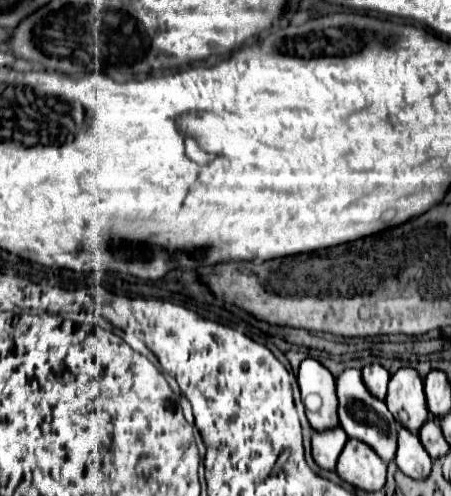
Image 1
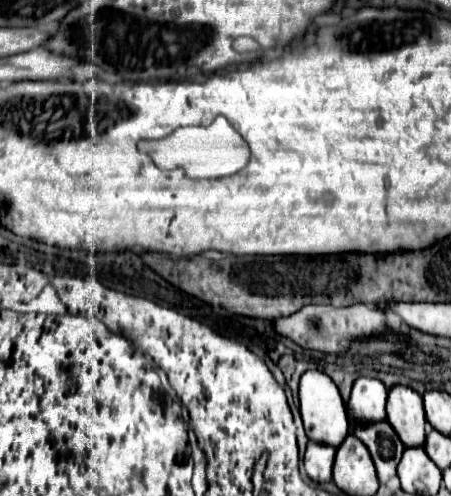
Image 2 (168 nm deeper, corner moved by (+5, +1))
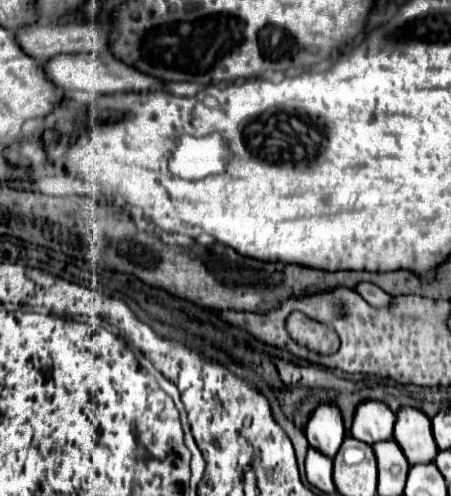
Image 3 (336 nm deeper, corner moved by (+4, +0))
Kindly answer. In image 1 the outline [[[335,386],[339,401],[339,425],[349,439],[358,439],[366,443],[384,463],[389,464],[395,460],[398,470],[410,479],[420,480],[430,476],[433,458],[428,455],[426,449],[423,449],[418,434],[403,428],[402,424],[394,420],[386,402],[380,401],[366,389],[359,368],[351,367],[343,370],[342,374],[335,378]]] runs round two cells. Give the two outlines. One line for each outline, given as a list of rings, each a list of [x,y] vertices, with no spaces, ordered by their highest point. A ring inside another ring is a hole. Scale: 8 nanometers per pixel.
[[[353,367],[346,368],[338,378],[335,378],[335,386],[339,401],[339,425],[348,438],[366,443],[384,463],[389,464],[394,461],[398,448],[398,433],[403,425],[394,420],[385,401],[380,401],[369,392],[369,389],[366,389],[365,382],[362,381],[361,370]]]
[[[400,428],[398,433],[398,448],[395,454],[395,463],[398,470],[410,479],[420,480],[430,476],[433,467],[433,458],[423,449],[418,434],[409,429]]]

